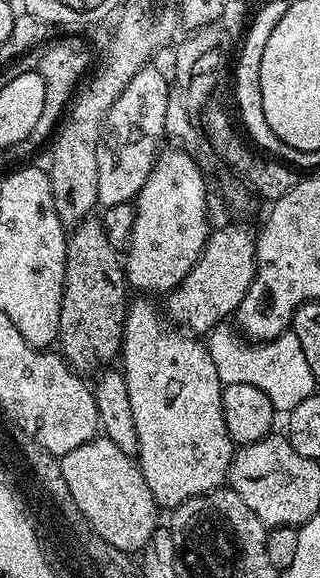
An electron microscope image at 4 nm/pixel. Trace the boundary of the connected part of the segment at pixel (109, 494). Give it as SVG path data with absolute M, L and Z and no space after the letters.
M97 436L74 448L74 452L59 455L58 462L63 489L66 494L68 489L71 505L80 509L92 533L127 554L143 551L150 536L158 529L158 507L150 488L146 488L137 461L109 438Z

